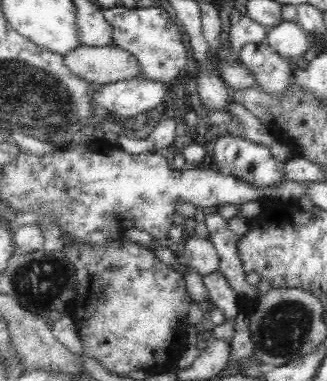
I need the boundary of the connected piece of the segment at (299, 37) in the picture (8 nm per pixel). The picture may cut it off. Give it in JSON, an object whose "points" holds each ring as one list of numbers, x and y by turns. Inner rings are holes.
{"points":[[282,21,267,27,267,43,289,61,303,60,309,47,309,40,303,28,296,22]]}

